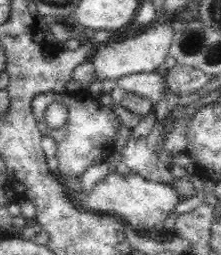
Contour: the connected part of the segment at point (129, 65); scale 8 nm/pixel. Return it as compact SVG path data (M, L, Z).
M161 24L149 30L143 28L130 38L97 47L97 53L91 58L93 72L95 72L91 78L91 83L108 81L119 83L127 76L162 71L165 59L170 55L169 50L173 44L174 34L175 30L171 25Z

